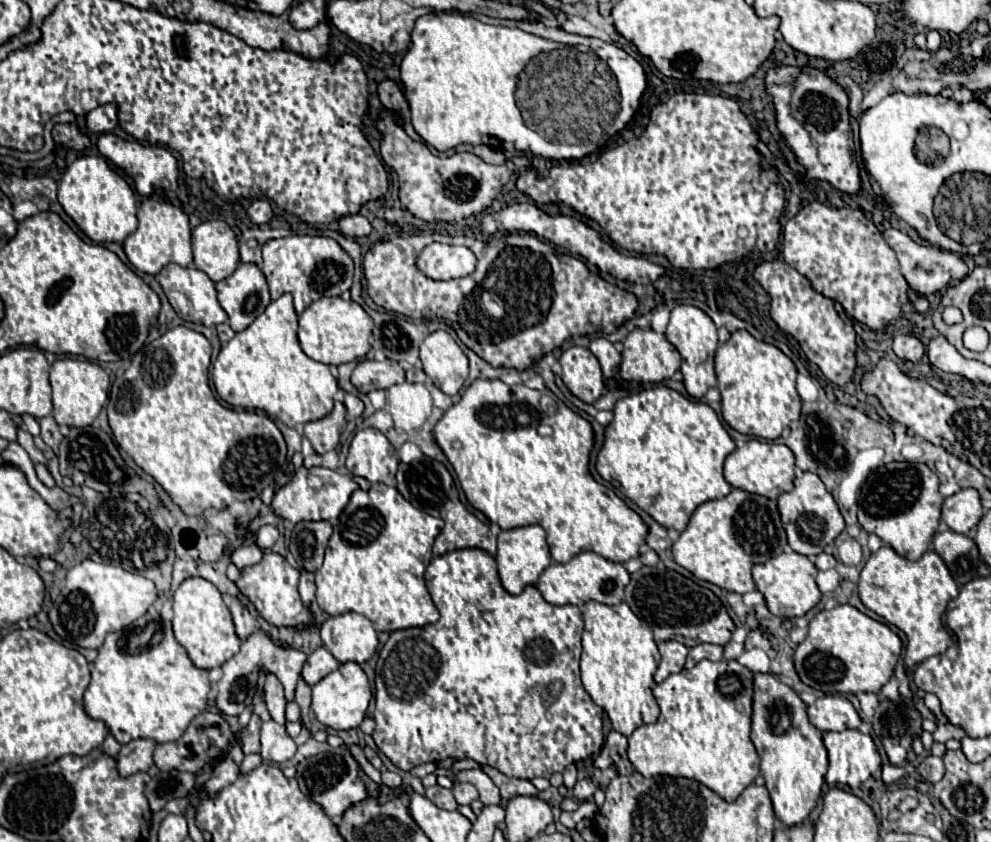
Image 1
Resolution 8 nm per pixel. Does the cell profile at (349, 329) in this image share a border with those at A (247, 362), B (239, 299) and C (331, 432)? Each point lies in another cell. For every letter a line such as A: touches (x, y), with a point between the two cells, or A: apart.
A: touches (310, 357)
B: apart
C: apart

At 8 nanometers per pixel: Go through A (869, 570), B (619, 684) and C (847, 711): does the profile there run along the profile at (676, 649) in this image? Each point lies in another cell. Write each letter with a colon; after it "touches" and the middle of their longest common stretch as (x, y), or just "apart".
A: apart
B: touches (658, 663)
C: apart

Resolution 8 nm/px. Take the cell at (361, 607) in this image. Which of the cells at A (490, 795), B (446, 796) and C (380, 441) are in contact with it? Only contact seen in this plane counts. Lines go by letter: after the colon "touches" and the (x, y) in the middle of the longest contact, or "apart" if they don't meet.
A: apart
B: apart
C: touches (384, 483)

